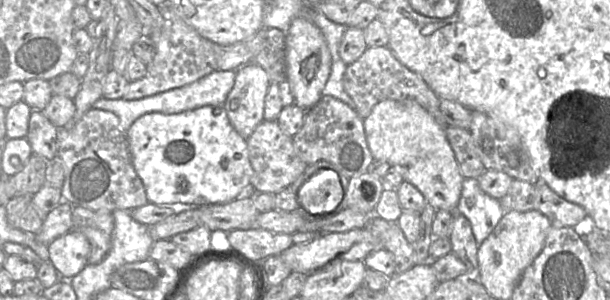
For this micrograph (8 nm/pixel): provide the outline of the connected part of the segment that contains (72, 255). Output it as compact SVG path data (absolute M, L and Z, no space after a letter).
M71 230L48 245L49 259L63 280L70 280L88 264L90 243L81 232Z

